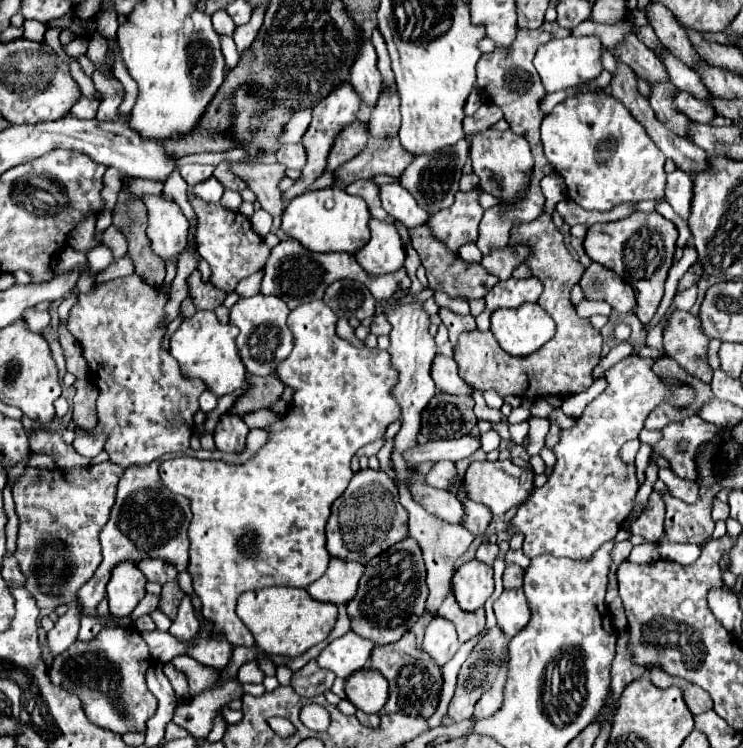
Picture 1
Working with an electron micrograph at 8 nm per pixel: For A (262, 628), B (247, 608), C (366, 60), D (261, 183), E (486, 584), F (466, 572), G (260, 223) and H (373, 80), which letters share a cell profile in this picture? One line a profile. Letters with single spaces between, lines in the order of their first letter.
A B
C H
D
E F
G

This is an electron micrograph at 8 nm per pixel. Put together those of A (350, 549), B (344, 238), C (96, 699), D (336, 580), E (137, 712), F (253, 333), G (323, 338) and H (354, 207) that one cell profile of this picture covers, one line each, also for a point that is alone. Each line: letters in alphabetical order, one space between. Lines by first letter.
A
B H
C E
D
F
G

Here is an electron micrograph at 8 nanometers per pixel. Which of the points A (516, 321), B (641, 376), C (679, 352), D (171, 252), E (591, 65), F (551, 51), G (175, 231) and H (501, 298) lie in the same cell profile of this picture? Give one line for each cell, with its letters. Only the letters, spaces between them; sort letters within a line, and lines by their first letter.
A
B
C
D G
E F
H

